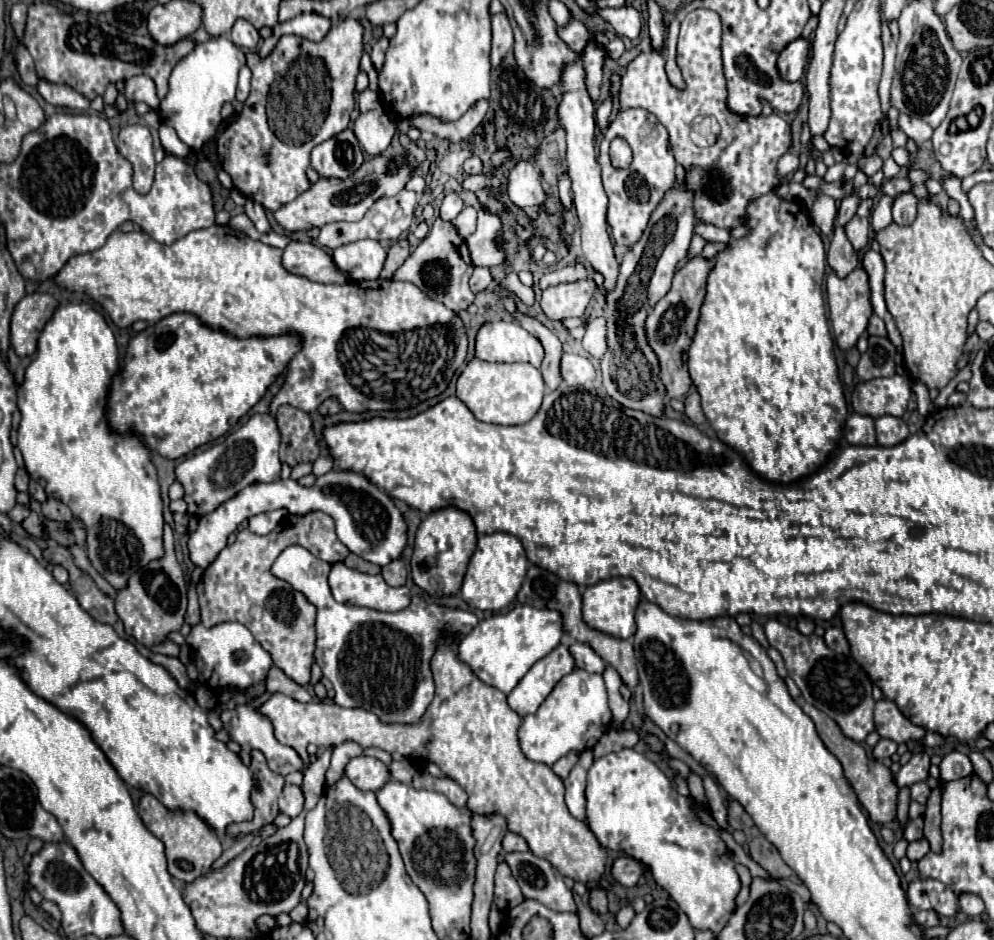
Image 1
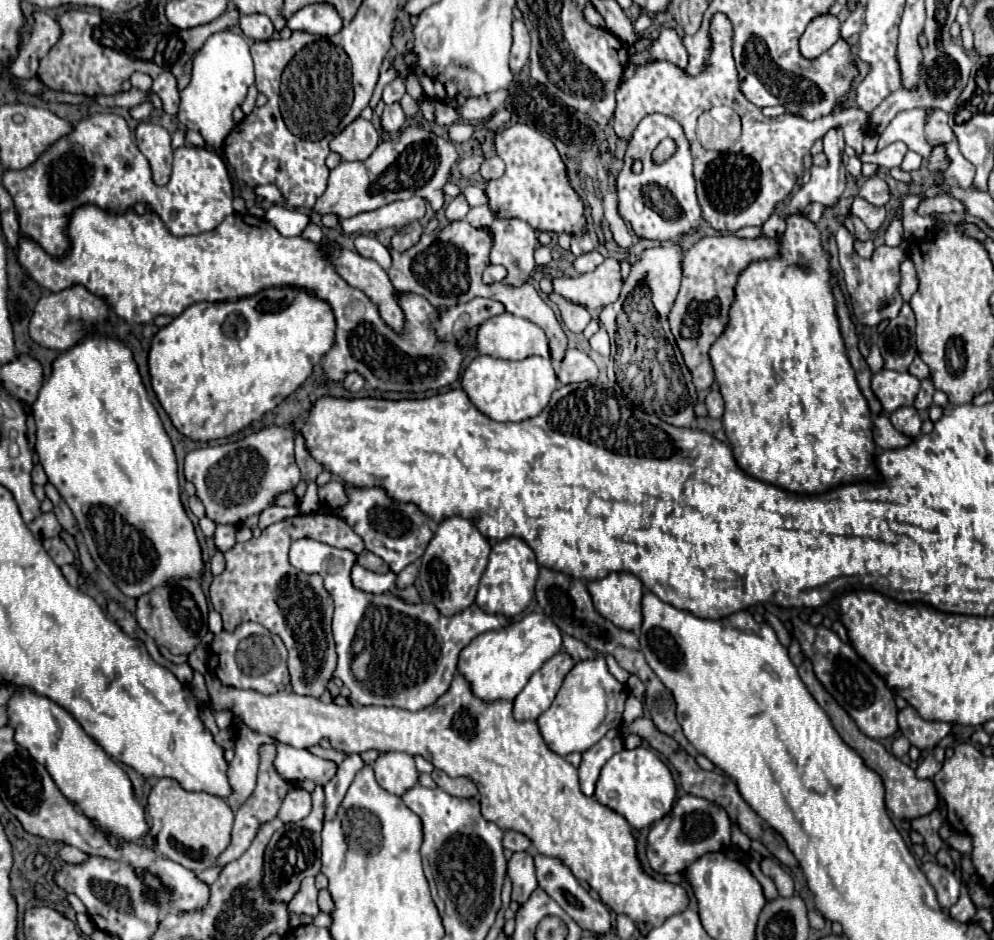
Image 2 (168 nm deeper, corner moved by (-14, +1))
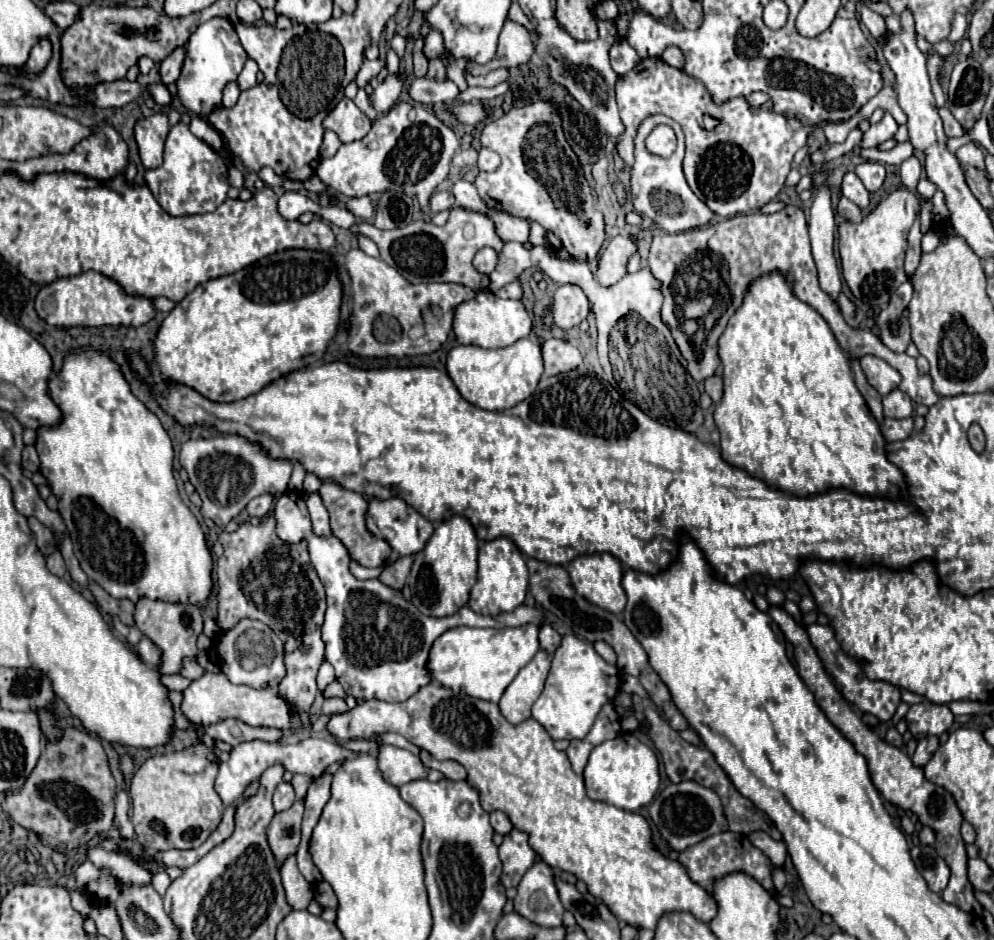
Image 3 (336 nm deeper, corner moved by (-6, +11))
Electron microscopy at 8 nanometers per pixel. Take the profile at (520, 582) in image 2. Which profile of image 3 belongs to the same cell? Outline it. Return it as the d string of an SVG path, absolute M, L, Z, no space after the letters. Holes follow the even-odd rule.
M496 538L484 542L478 550L478 580L470 592L468 606L482 616L498 616L502 612L512 612L524 602L528 590L528 568L522 552L508 538Z

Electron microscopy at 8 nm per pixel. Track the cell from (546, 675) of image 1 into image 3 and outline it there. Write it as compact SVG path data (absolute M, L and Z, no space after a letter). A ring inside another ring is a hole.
M540 650L510 682L506 692L500 698L500 712L510 724L520 724L530 718L530 708L540 696L548 670L550 670L550 654Z

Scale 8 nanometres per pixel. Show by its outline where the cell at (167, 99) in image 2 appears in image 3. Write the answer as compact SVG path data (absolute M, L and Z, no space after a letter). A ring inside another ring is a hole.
M180 46L180 48L176 48L168 58L162 60L160 76L162 76L162 82L164 82L164 84L172 84L172 82L178 80L180 70L182 70L182 64L184 64L184 56L186 56L186 48Z

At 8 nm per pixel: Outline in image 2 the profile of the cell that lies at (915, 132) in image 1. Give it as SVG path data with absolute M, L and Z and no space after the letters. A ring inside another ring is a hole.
M930 112L926 118L926 140L928 144L940 146L954 140L954 132L948 128L948 114L946 112Z

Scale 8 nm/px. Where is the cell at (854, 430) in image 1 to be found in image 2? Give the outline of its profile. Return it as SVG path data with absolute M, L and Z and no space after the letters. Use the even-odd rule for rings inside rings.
M878 414L874 418L874 444L882 450L888 448L902 448L904 444L910 444L910 438L900 434L892 424L886 414Z

